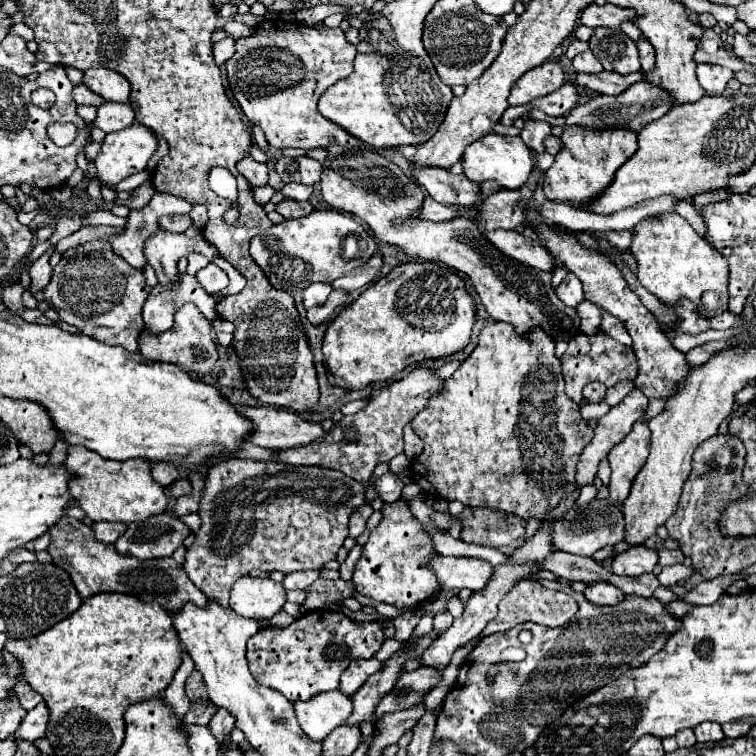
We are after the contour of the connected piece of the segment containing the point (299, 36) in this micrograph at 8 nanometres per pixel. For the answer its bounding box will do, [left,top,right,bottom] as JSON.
[225,20,363,148]

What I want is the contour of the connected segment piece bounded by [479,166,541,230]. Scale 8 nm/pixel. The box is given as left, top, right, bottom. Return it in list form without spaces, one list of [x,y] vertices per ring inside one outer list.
[[[535,166],[533,178],[529,178],[529,182],[521,186],[521,190],[499,190],[491,194],[481,204],[479,220],[485,222],[487,230],[495,230],[495,228],[513,230],[517,224],[525,222],[525,216],[529,212],[529,202],[539,182],[541,182],[541,168]]]

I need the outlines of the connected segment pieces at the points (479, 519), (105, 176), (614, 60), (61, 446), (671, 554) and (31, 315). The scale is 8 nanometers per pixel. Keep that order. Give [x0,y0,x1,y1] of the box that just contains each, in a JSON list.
[[457,508,525,554],[95,122,157,186],[589,26,641,74],[49,436,69,464],[659,550,685,566],[23,310,53,324]]

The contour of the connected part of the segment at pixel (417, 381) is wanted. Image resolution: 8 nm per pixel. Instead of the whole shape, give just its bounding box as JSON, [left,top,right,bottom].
[275,366,445,484]

